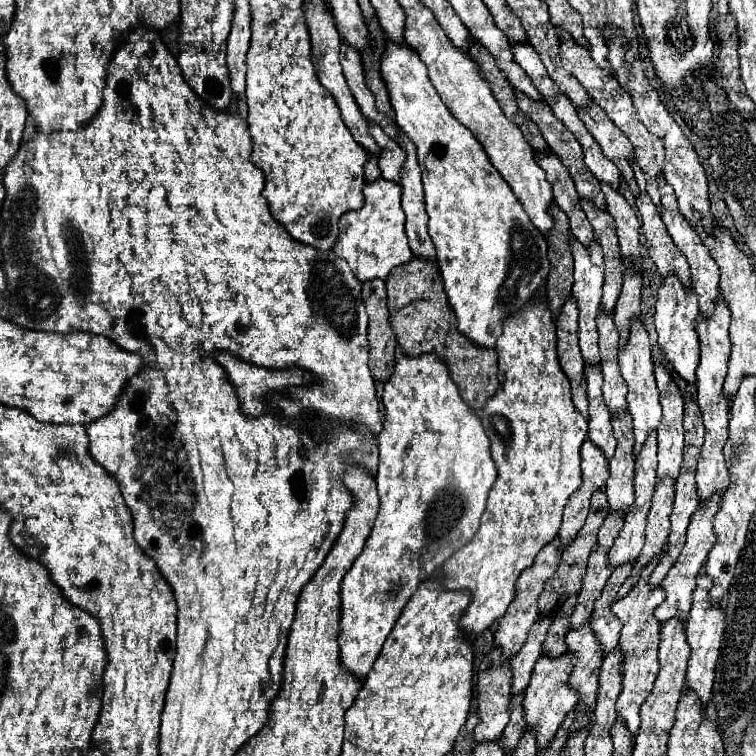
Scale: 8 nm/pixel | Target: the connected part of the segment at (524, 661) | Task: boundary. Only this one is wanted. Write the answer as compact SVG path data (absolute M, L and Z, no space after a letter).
M544 618L534 622L530 636L526 638L526 644L522 646L522 650L510 660L510 670L512 670L512 694L522 694L528 686L532 668L538 660L538 656L542 654L542 644L546 638L546 632L552 624L552 618Z

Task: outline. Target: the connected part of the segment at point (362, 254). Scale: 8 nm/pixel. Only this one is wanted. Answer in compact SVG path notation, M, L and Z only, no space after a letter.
M384 178L364 186L366 202L360 210L346 212L340 218L340 236L334 244L334 254L344 258L360 282L374 278L386 280L392 268L412 260L412 250L404 234L404 212L400 208L400 186Z

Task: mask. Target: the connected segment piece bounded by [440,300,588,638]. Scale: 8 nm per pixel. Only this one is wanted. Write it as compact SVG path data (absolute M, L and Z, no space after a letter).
M530 300L524 310L504 322L502 336L496 342L500 388L482 410L482 424L490 438L492 460L498 468L498 480L490 490L486 510L476 536L452 554L440 568L442 586L448 590L468 590L472 600L460 618L460 632L474 638L504 616L514 598L514 586L520 572L532 566L536 554L556 538L562 524L562 510L574 490L582 484L580 446L586 438L588 422L576 412L570 398L570 382L562 372L556 356L556 326L546 302Z

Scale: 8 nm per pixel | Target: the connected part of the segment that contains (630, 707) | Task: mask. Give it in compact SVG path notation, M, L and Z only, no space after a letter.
M660 556L652 558L652 562L640 572L640 578L636 582L636 586L620 600L616 600L612 604L612 612L622 620L622 632L620 632L620 648L622 648L622 692L616 700L616 712L622 718L622 722L626 724L626 728L632 734L632 744L638 736L638 728L640 728L640 706L642 702L648 698L648 694L652 692L656 674L658 674L658 644L660 644L660 624L654 618L654 610L662 604L664 600L664 592L660 588L650 590L648 586L648 578L654 570L654 566L658 564Z

